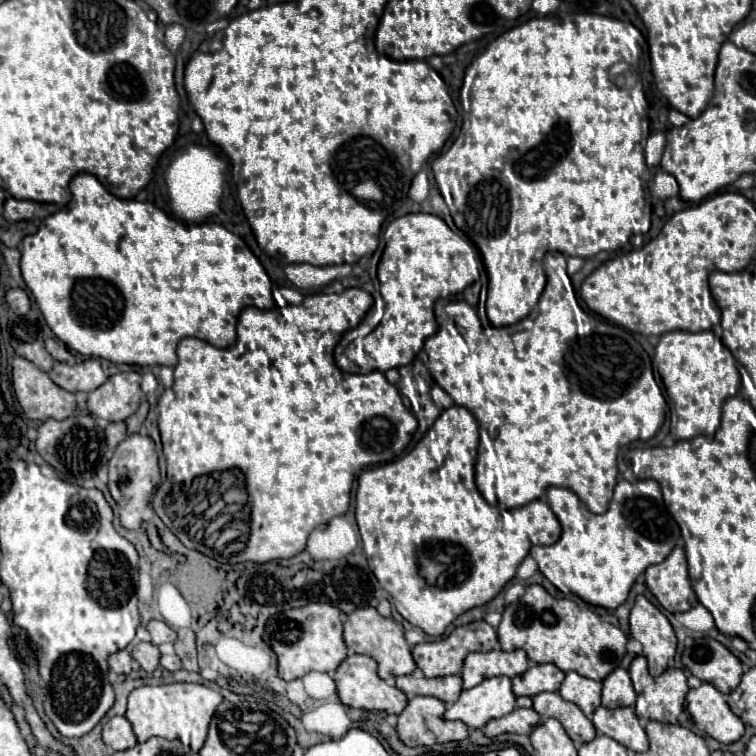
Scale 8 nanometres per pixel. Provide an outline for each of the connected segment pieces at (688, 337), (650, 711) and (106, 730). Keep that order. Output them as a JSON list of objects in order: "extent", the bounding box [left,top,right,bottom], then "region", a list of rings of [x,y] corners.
[{"extent":[652,330,740,441],"region":[[[674,330],[660,336],[652,362],[653,374],[667,396],[670,408],[670,434],[676,441],[694,436],[710,436],[720,426],[722,404],[740,388],[740,374],[732,352],[714,332]]]},{"extent":[630,656,688,722],"region":[[[636,656],[630,664],[630,678],[634,684],[634,690],[638,694],[634,710],[640,718],[644,720],[658,720],[658,722],[676,722],[680,712],[684,710],[684,698],[688,694],[688,684],[686,684],[686,674],[680,668],[668,668],[662,672],[662,676],[652,678],[646,668],[646,658]]]},{"extent":[102,716,136,750],"region":[[[114,716],[108,720],[102,728],[102,740],[112,750],[128,750],[136,746],[136,736],[126,716]]]}]

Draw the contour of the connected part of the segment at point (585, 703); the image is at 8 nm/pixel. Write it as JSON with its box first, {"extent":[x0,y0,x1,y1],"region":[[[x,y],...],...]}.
{"extent":[558,672,602,716],"region":[[[568,672],[558,692],[564,700],[574,702],[586,716],[590,716],[600,706],[602,682],[580,676],[578,672]]]}

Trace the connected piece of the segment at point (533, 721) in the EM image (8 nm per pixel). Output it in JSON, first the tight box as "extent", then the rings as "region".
{"extent":[484,708,540,738],"region":[[[516,708],[514,712],[494,718],[484,726],[484,734],[488,738],[500,736],[504,732],[516,732],[516,734],[530,734],[534,726],[540,724],[540,716],[534,712],[534,708]]]}

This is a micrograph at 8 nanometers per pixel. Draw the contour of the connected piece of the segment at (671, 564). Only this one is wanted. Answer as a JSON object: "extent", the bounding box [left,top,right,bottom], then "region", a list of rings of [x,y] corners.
{"extent":[646,548,698,612],"region":[[[674,548],[664,562],[646,568],[646,586],[668,612],[686,612],[698,604],[696,594],[688,580],[688,564],[682,548]]]}

